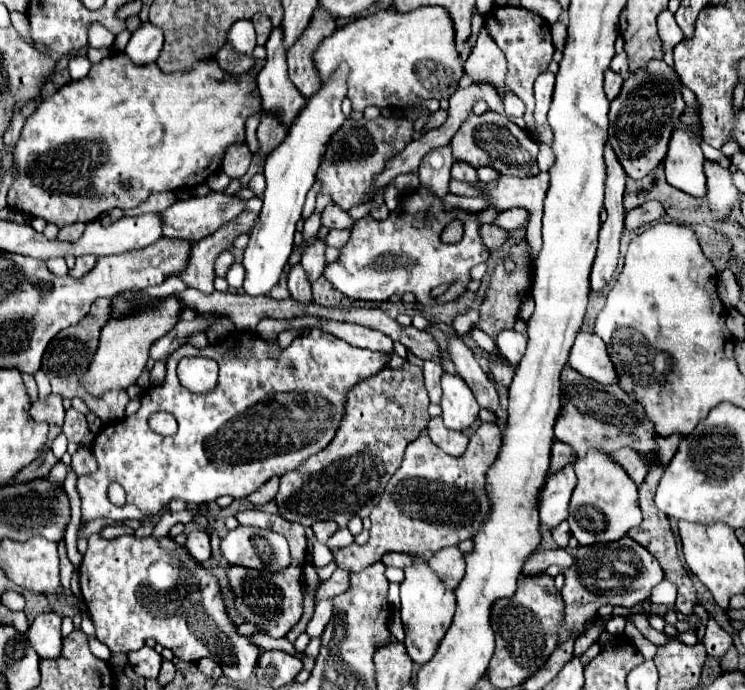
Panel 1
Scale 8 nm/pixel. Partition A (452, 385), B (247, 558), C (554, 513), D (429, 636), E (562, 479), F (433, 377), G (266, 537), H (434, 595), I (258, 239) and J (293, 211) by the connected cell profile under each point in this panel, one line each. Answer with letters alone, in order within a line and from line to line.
A
B G
C E
D H
F
I J

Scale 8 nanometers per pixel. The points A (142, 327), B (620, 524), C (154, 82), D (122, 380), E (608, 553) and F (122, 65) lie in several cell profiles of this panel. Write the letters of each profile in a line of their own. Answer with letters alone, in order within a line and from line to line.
A D
B
C F
E

